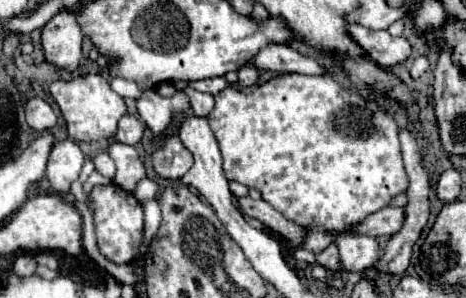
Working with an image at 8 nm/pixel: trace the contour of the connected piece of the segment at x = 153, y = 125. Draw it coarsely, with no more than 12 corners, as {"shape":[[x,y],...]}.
{"shape":[[157,91],[137,99],[139,117],[159,135],[171,115],[185,111],[183,91],[165,99]]}

